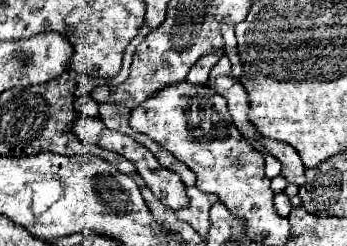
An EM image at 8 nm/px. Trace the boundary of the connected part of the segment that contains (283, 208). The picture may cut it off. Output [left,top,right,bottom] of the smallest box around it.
[275,193,293,215]

